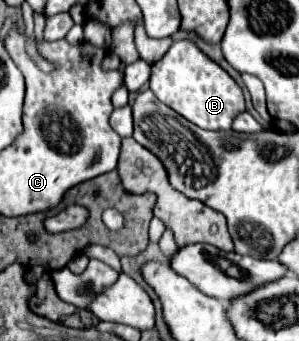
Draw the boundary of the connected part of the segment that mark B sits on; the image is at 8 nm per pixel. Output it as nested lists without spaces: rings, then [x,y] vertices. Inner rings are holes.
[[[190,40],[174,42],[168,52],[152,64],[150,90],[160,102],[166,102],[180,116],[204,130],[230,130],[234,116],[244,110],[244,94],[238,84]]]

